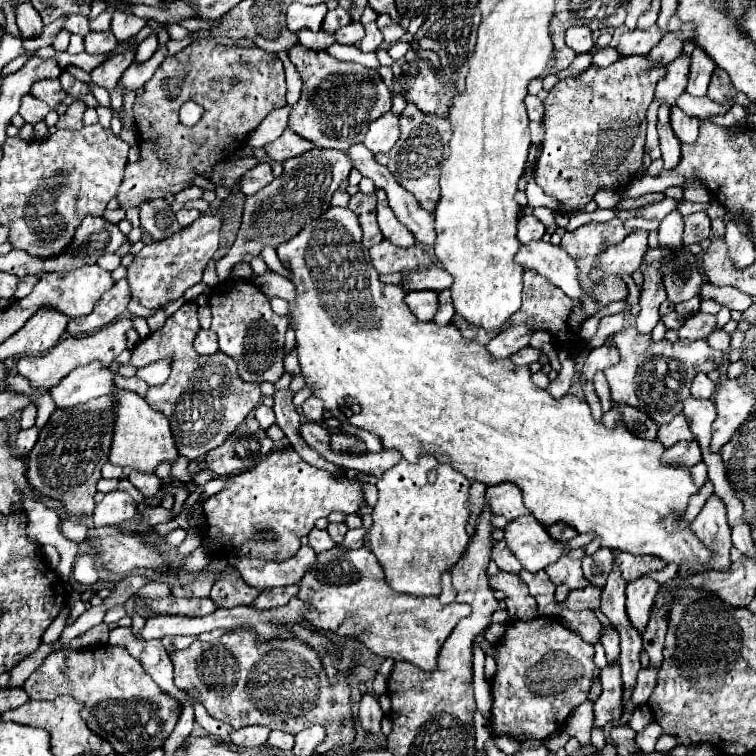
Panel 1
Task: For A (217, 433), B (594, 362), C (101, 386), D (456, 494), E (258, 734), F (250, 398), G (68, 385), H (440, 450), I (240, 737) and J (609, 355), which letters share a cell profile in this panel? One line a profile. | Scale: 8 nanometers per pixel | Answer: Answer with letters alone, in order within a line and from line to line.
A F
B J
C G
D
E I
H

